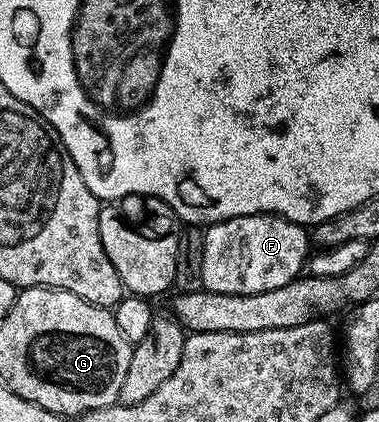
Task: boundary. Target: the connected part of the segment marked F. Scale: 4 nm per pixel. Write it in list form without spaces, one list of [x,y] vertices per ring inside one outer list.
[[[242,215],[212,223],[203,232],[203,287],[230,295],[265,293],[300,278],[309,259],[309,231],[284,215]]]

